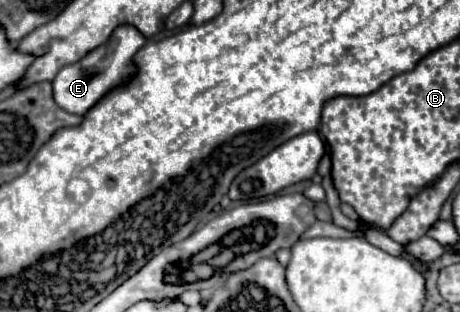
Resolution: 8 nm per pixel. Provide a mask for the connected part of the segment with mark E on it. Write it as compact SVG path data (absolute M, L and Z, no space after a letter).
M123 25L123 27L117 27L113 37L93 49L91 53L87 53L83 59L79 59L77 63L71 63L71 65L65 65L55 81L53 81L53 97L55 97L55 103L69 111L69 113L75 113L75 115L85 115L105 93L109 93L113 87L121 85L121 83L127 83L133 73L135 73L135 67L131 65L131 57L145 45L145 37L131 25Z

